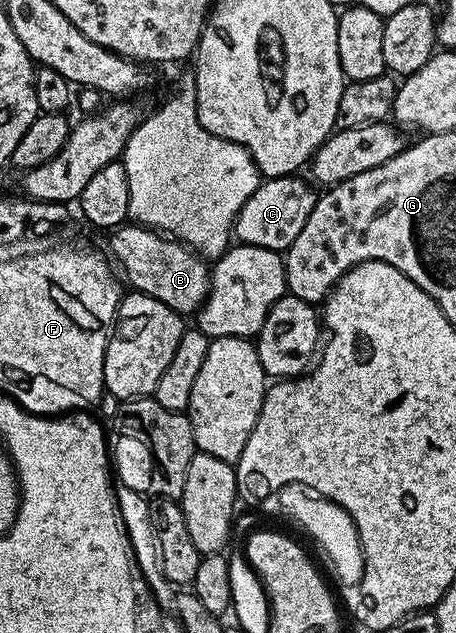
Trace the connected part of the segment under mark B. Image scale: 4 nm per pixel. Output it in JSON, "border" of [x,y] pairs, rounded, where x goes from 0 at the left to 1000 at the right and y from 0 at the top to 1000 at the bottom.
{"border":[[[274,352],[243,363],[239,374],[246,376],[237,381],[235,398],[259,420],[270,442],[279,449],[283,444],[296,461],[329,466],[397,498],[428,496],[445,482],[456,469],[461,442],[461,419],[450,408],[406,385],[296,352]]]}

